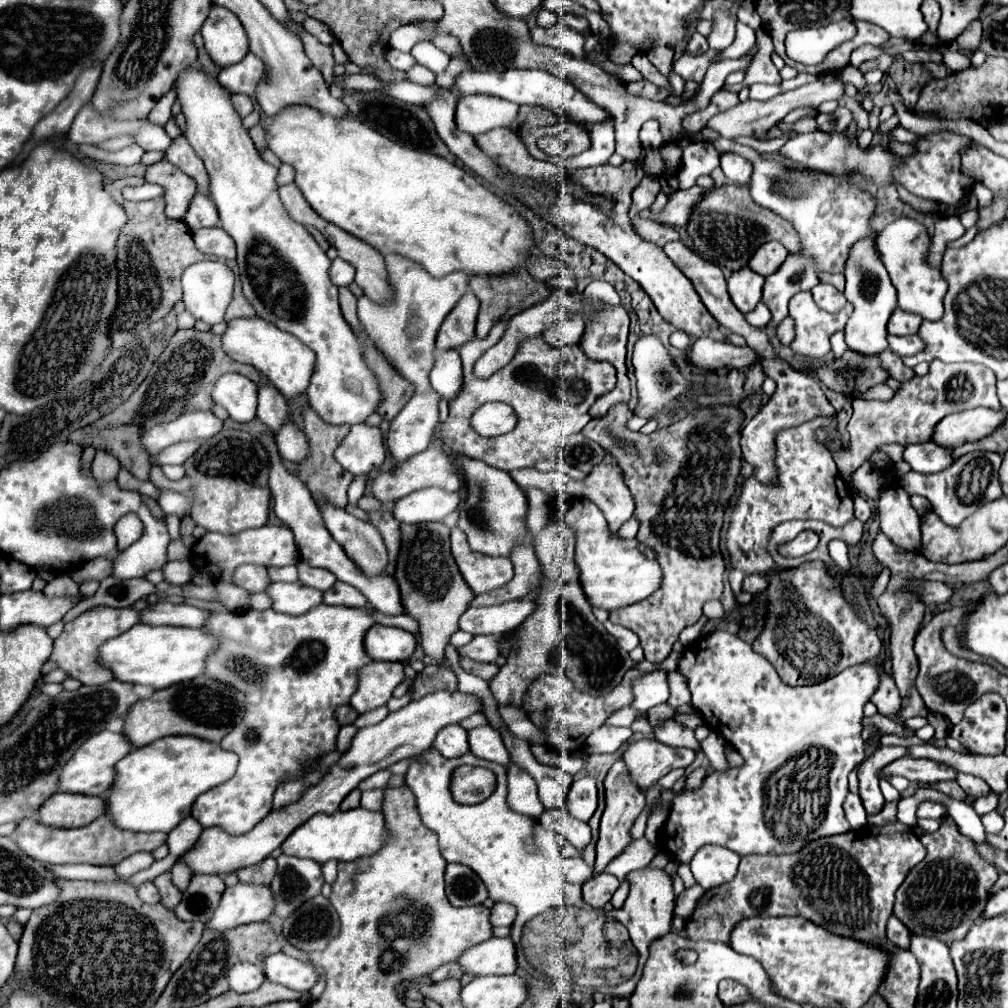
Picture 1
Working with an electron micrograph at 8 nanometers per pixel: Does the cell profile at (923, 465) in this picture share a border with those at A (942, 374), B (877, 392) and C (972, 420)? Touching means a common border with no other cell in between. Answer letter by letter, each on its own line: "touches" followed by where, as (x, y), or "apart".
A: touches (917, 442)
B: apart
C: touches (940, 444)

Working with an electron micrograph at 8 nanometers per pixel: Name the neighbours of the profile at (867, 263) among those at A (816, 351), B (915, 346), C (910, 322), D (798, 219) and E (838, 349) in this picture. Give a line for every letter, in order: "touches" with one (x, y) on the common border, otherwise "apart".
A: touches (850, 315)
B: touches (887, 341)
C: touches (889, 318)
D: touches (851, 248)
E: touches (844, 339)

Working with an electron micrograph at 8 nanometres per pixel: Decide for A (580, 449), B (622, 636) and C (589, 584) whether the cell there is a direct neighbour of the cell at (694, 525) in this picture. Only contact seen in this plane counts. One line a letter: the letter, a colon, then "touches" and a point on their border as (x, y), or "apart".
A: touches (594, 441)
B: touches (626, 627)
C: touches (659, 569)

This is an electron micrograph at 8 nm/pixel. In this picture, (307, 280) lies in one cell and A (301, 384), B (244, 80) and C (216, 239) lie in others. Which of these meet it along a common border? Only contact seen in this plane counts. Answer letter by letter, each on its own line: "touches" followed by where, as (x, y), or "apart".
A: touches (301, 341)
B: touches (224, 87)
C: touches (232, 238)

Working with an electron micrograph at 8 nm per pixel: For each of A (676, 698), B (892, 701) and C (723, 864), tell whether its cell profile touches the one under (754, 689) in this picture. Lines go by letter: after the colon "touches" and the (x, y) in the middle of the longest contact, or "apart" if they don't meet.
A: touches (687, 683)
B: touches (878, 682)
C: touches (716, 844)

